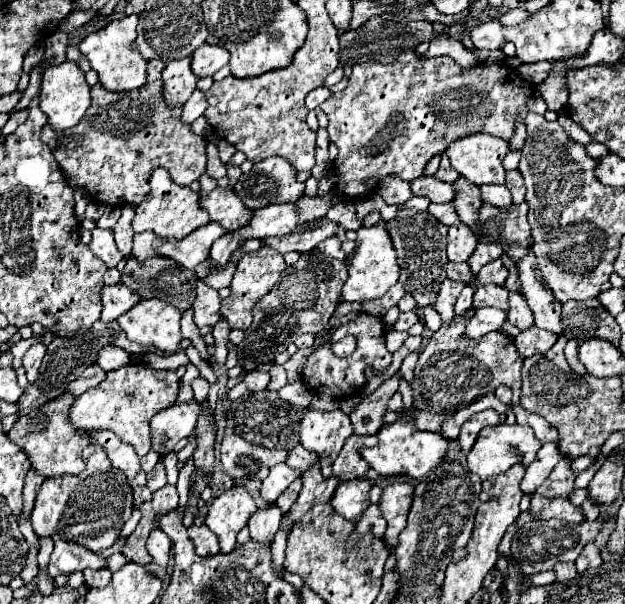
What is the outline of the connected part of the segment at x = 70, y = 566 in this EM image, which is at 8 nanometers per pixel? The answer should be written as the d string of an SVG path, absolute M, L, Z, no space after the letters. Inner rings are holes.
M55 534L53 536L53 552L51 552L51 562L49 562L49 574L57 576L61 572L71 574L77 570L85 570L85 568L105 568L105 560L99 558L97 554L93 554L91 550L65 540L63 536Z

